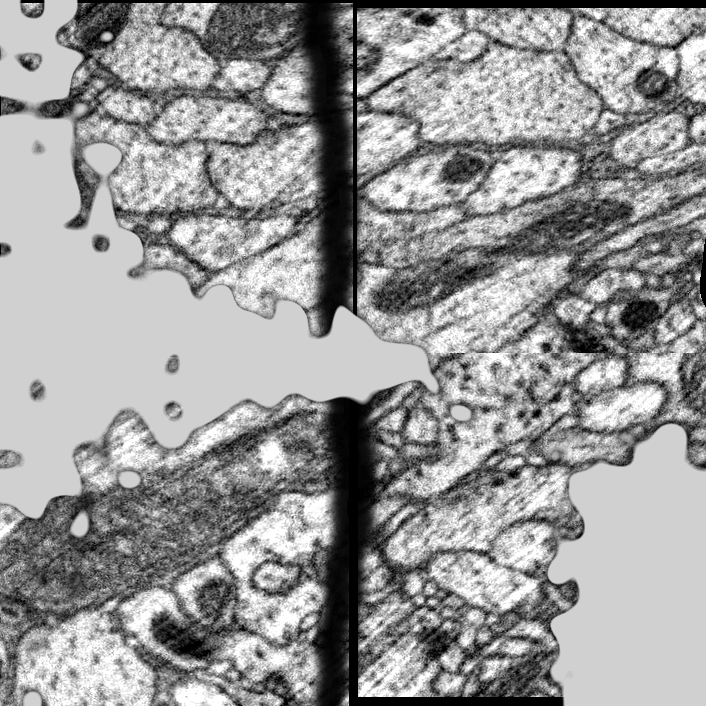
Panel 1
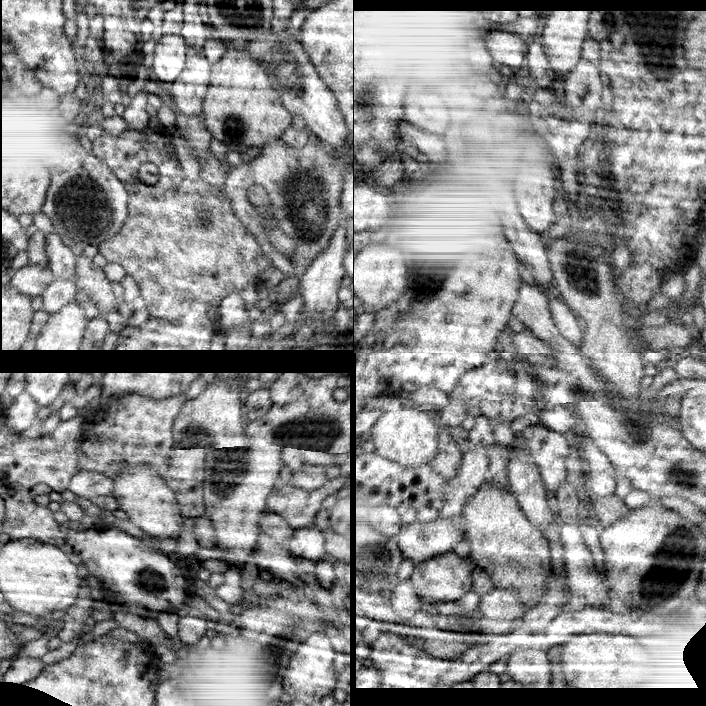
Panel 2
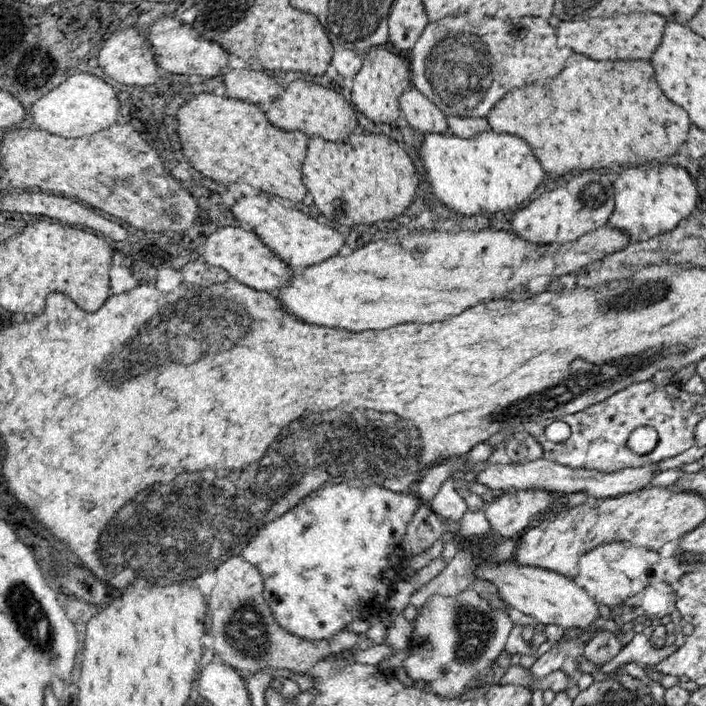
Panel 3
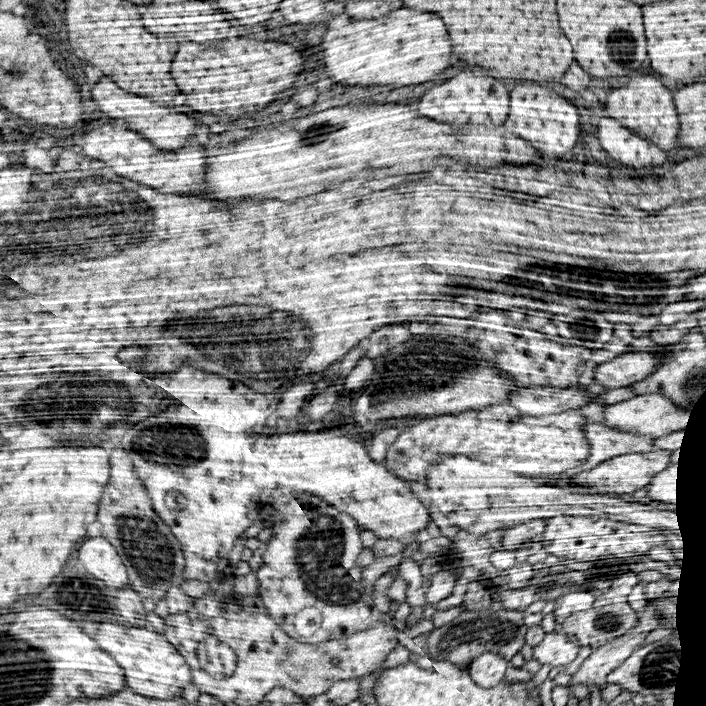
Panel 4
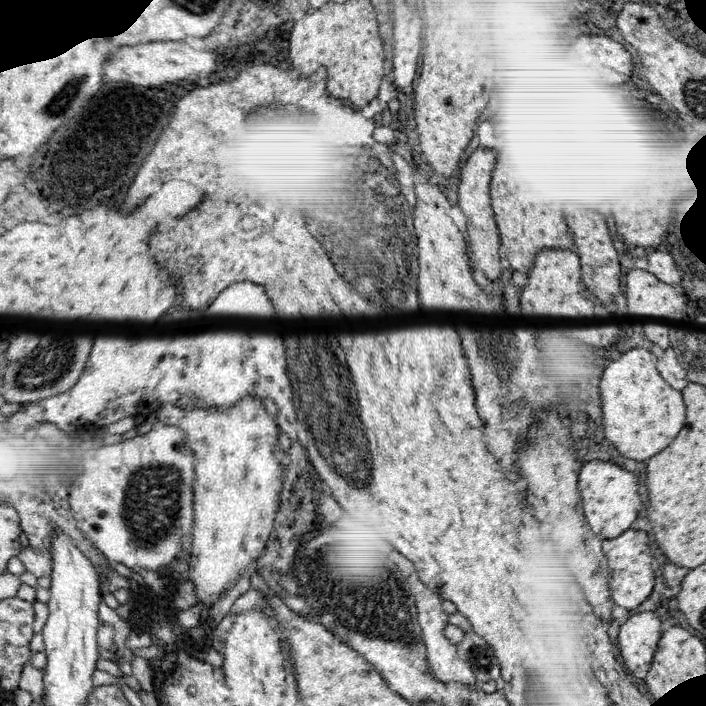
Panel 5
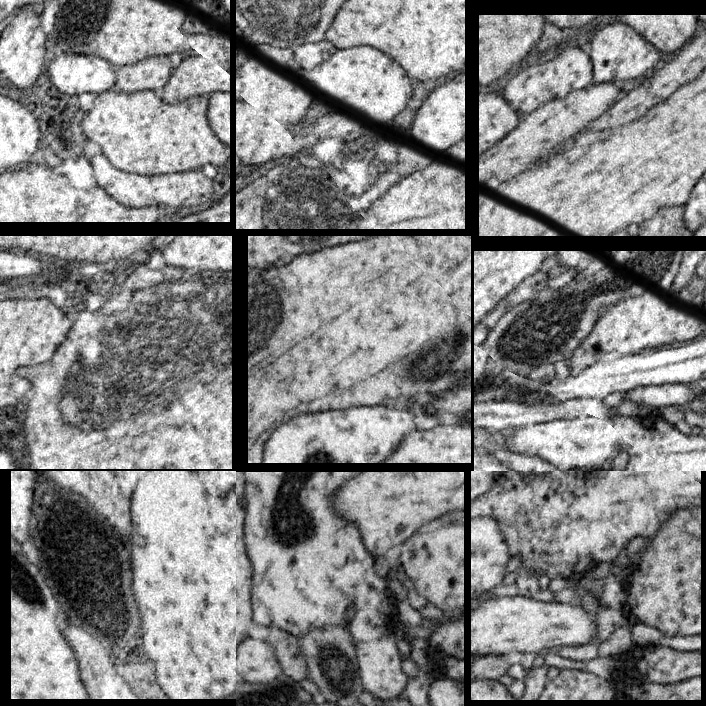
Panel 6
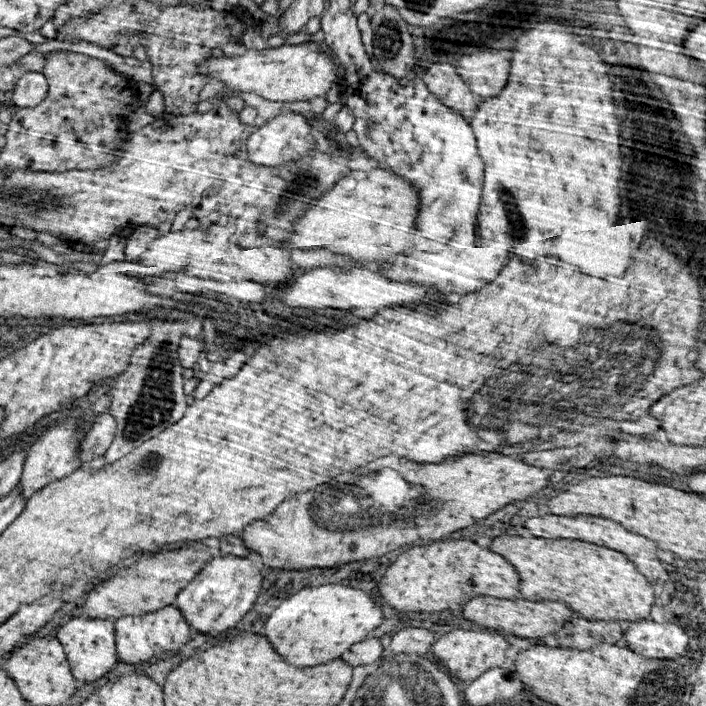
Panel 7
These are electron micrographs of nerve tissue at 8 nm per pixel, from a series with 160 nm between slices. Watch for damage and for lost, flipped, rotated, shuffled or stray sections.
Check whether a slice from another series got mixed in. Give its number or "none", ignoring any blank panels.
2

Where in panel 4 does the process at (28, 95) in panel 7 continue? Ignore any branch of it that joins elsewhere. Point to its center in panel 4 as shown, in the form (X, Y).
(488, 671)

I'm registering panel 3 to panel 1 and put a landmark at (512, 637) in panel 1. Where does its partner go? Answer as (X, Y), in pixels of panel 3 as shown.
(602, 670)

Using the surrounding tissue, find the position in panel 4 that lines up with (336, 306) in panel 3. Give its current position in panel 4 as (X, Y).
(202, 194)

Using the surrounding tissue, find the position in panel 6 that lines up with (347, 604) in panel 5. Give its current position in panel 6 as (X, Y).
(543, 346)

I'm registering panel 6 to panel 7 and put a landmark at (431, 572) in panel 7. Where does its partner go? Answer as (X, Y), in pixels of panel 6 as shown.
(275, 99)

